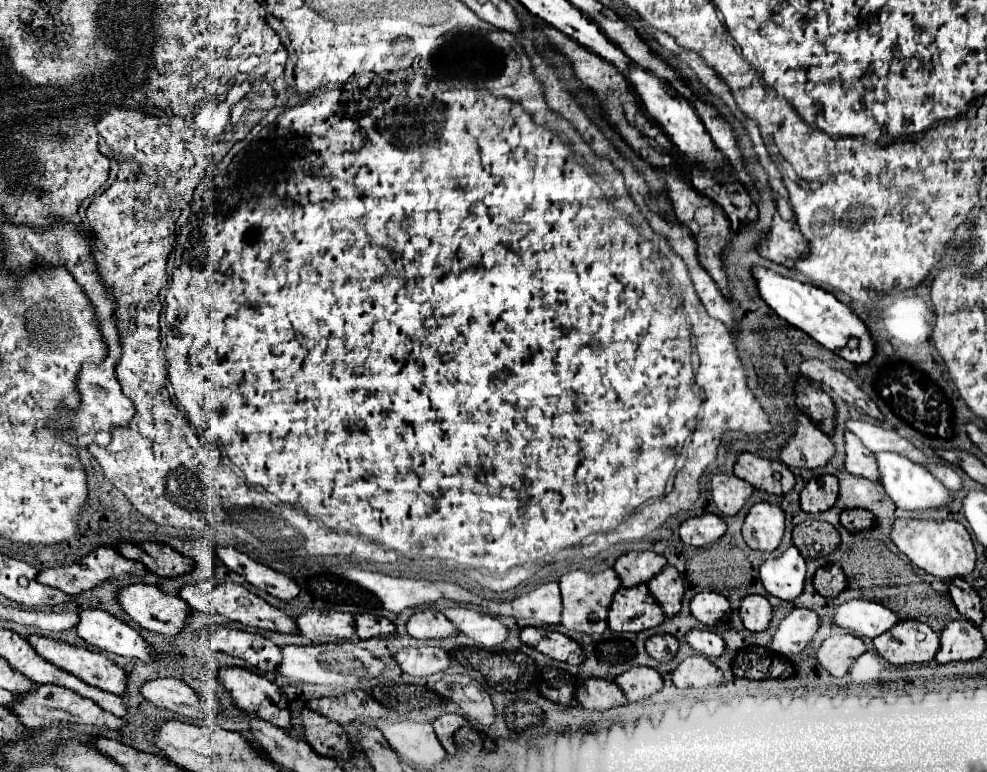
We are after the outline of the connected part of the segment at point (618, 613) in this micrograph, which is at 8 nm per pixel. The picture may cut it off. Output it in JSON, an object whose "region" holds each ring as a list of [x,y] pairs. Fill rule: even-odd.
{"region":[[[639,585],[639,587],[619,587],[619,591],[615,593],[613,597],[613,603],[609,607],[609,627],[613,631],[643,631],[643,629],[649,629],[649,627],[655,627],[659,625],[661,621],[665,619],[665,613],[661,611],[661,605],[653,599],[653,595],[649,593],[649,589],[645,585]]]}

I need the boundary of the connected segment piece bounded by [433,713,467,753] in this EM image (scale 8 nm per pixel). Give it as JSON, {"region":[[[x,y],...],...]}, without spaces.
{"region":[[[445,713],[445,715],[441,715],[441,717],[437,717],[437,719],[433,721],[433,729],[435,729],[435,733],[437,733],[437,739],[439,739],[439,743],[443,745],[443,749],[445,749],[447,753],[455,753],[453,733],[455,733],[459,727],[463,727],[463,725],[467,725],[467,719],[461,717],[461,715],[451,715],[451,713]]]}

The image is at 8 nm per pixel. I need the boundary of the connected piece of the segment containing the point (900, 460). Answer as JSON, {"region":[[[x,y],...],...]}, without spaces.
{"region":[[[881,451],[875,453],[877,459],[877,469],[879,469],[879,481],[885,489],[885,493],[899,503],[899,495],[905,495],[905,511],[921,511],[921,509],[943,509],[951,501],[951,493],[923,467],[913,461],[909,461],[903,455]]]}

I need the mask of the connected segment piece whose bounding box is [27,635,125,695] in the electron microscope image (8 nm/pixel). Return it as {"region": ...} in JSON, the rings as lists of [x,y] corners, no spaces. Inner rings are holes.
{"region":[[[31,635],[31,637],[27,637],[27,641],[35,647],[37,655],[41,655],[49,663],[61,667],[63,671],[73,673],[75,677],[83,679],[85,683],[89,683],[89,685],[93,685],[97,689],[115,693],[115,695],[123,695],[125,693],[125,673],[123,673],[123,669],[119,665],[115,665],[111,659],[103,657],[101,653],[93,653],[89,649],[75,647],[75,645],[69,645],[69,643],[63,643],[63,641],[55,641],[55,639],[49,639],[49,637],[41,637],[41,635]]]}

